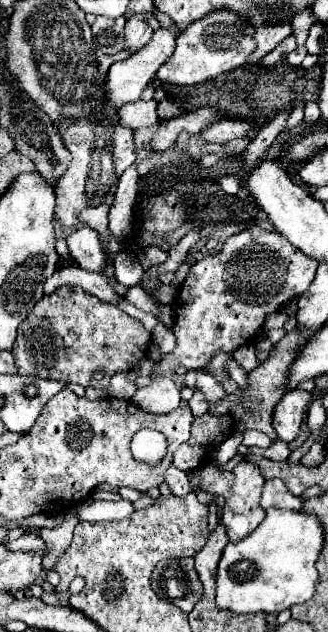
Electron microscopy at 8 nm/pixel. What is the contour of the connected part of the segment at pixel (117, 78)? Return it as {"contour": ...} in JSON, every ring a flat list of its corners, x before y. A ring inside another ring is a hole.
{"contour":[[158,29,154,31,150,43,146,47,142,47,140,51,136,51,132,57,128,57,126,61,118,61,110,67,108,71,108,81,106,81,106,89,108,89,108,99,110,103,114,103,114,107,118,109,122,103,128,103,128,101,138,101,140,99,140,93,144,91,144,87,156,77,156,71,158,67,172,55,174,51,174,41,176,41,176,35,168,29]]}

